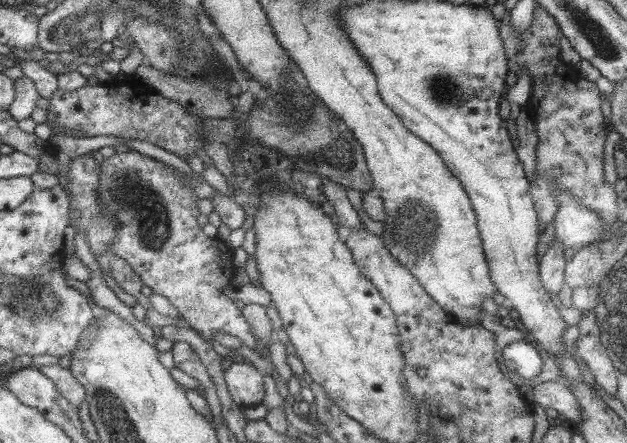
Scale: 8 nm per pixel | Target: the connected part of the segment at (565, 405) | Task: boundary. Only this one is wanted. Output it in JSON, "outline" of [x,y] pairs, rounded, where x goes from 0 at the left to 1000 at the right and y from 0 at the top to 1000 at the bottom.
{"outline":[[[869,860],[848,871],[847,887],[856,914],[888,928],[895,944],[911,950],[914,962],[925,948],[925,914],[900,862]]]}

